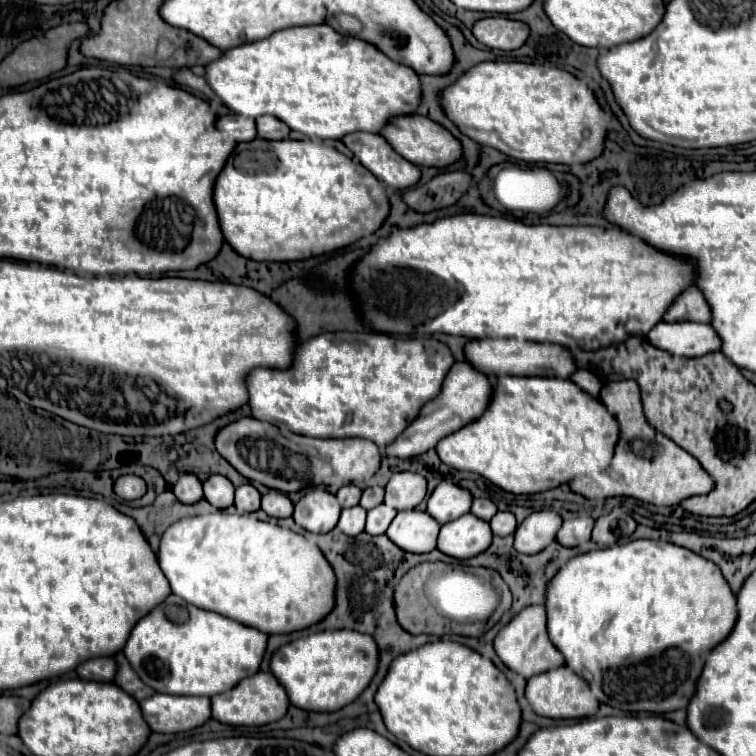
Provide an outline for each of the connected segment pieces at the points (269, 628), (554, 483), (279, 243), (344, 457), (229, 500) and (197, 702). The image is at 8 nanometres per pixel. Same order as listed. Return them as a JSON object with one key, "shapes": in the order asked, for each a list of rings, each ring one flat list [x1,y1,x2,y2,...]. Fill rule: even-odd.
{"shapes":[[[219,511,179,519,165,529,157,551,157,561,171,585,171,593,185,597,191,605,217,611,243,625,261,629,267,635,305,629,333,609,335,577,321,549,291,529,259,521,247,513,239,515]],[[499,377,483,415,441,439,435,449,439,459,457,471,473,471,513,495,529,495,559,487,577,475,601,467,613,457,615,443,617,421,613,421,613,415,601,401,591,399,575,383,559,377]],[[253,139,239,143,213,183,213,203,223,239,253,261,297,261,345,247,381,227,389,215,389,199,375,177,337,149,305,141]],[[243,417,221,427,215,435,215,447,241,475,283,493,317,485,341,487,347,483,361,483,367,481,381,463,381,451,369,439,313,439,283,433,279,427,253,417]],[[211,475,209,479,205,479,203,481,203,491,205,491,205,499,217,509,225,509,225,507,233,505,235,487,223,475]],[[153,693,139,703,143,719,151,731,181,733,203,725,209,713,209,697,179,697,167,693]]]}

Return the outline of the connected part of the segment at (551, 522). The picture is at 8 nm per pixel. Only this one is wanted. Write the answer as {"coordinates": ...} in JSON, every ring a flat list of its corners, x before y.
{"coordinates":[[535,511,531,513,515,531,515,549,525,555,533,555,549,541,555,539,557,529,561,527,561,517,553,511]]}

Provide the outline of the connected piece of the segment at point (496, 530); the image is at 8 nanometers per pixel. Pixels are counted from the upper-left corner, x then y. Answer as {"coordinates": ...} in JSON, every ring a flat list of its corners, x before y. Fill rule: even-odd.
{"coordinates":[[499,511,491,521,491,531,493,531,493,535,499,535,499,537,505,537,505,535,511,535,513,531,515,531,515,527,517,527,517,521,515,521,515,515,513,513,503,513,503,511]]}

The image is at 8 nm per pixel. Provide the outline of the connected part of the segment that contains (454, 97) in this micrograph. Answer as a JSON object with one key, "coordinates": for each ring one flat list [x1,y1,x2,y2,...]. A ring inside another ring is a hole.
{"coordinates":[[485,61,467,69,455,83,443,87,439,91,439,105,463,135,519,161,577,165,599,157,603,151,607,119,593,91,563,69,517,61]]}

